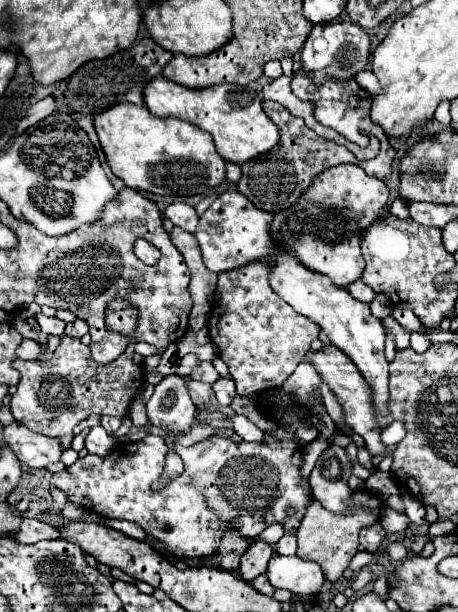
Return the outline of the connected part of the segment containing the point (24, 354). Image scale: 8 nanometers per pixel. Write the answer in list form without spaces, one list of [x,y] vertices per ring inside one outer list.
[[[23,339],[17,347],[17,357],[19,359],[37,359],[41,353],[41,347],[33,339]]]

